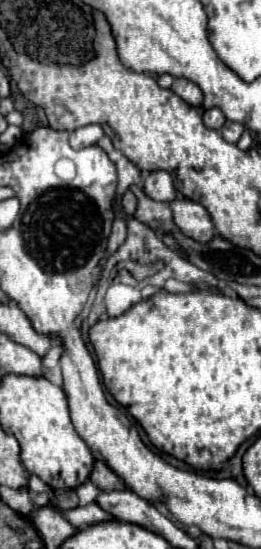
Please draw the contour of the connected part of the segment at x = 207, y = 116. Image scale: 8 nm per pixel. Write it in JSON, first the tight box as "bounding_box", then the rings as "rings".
{"bounding_box":[203,108,225,130],"rings":[[[211,108],[211,110],[203,112],[203,122],[205,122],[207,128],[219,130],[225,124],[225,116],[223,116],[223,112],[219,108]]]}

